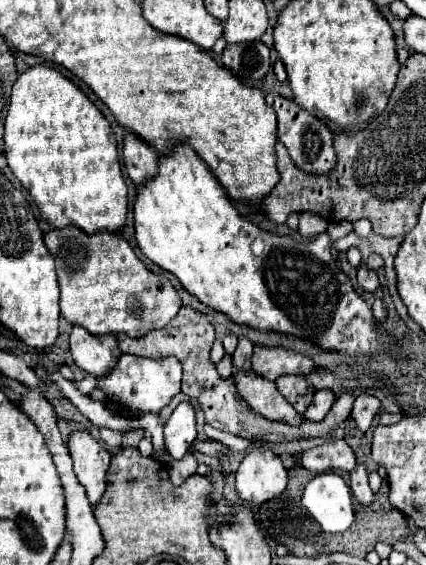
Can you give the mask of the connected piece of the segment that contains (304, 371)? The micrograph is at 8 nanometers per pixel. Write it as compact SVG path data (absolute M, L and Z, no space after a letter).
M256 346L254 356L252 356L252 370L276 382L284 374L310 376L312 372L316 372L316 366L308 356L298 354L294 350L286 350L280 346L274 346L274 348Z

